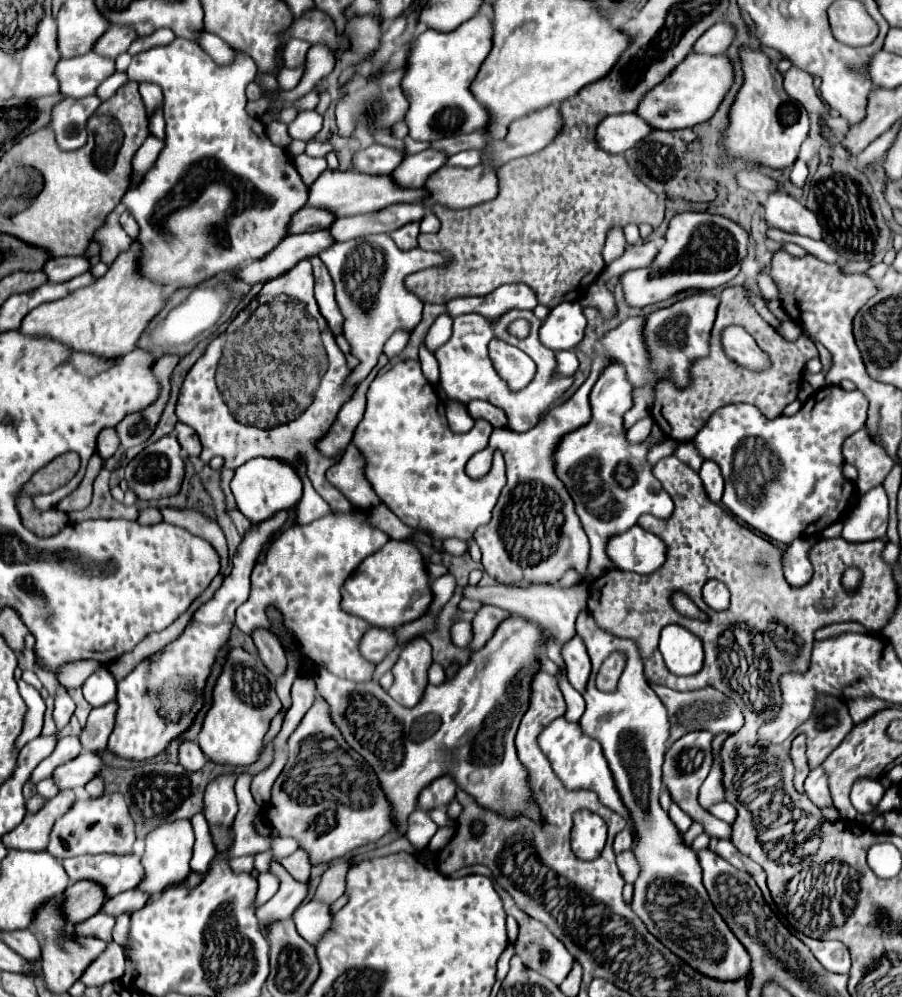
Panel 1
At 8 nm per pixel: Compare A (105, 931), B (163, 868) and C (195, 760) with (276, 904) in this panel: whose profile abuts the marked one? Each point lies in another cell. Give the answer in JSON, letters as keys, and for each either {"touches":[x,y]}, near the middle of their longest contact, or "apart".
{"A":"apart","B":"apart","C":"apart"}

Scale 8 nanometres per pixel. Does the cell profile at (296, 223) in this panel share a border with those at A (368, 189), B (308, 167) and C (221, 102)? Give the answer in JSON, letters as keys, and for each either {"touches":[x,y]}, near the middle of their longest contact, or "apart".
{"A":{"touches":[322,208]},"B":"apart","C":{"touches":[291,217]}}

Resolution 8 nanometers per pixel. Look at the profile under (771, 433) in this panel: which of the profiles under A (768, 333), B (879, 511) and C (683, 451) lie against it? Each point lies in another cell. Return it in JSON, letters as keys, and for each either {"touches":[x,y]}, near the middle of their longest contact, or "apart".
{"A":{"touches":[736,402]},"B":{"touches":[850,508]},"C":{"touches":[696,450]}}

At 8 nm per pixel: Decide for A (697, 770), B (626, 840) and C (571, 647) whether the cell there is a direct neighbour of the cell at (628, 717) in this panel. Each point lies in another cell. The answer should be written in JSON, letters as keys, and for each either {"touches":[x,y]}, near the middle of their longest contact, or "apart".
{"A":{"touches":[662,766]},"B":{"touches":[633,837]},"C":{"touches":[589,658]}}

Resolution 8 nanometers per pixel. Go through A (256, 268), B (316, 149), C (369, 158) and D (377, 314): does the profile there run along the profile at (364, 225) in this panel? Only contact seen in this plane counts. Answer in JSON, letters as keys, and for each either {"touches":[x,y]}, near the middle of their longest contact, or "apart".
{"A":{"touches":[330,236]},"B":"apart","C":"apart","D":{"touches":[362,236]}}

